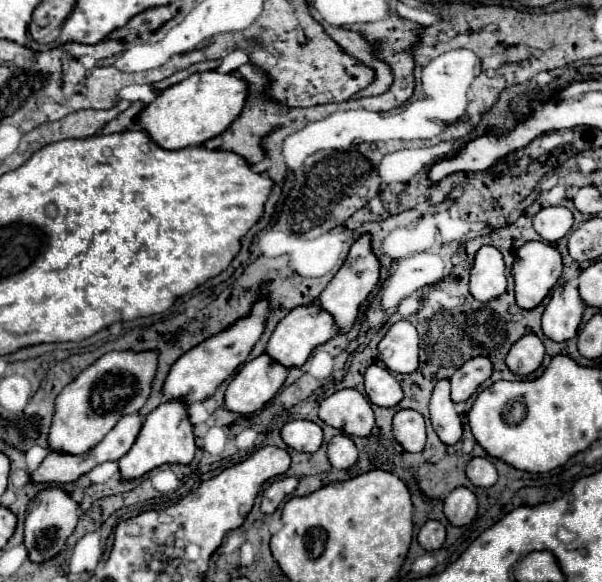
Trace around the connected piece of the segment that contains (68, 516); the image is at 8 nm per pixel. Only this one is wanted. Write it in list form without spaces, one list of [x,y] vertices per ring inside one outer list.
[[[45,488],[33,500],[29,500],[25,514],[25,546],[29,550],[29,558],[33,562],[45,562],[57,556],[65,540],[73,534],[79,522],[79,512],[81,506],[63,488]]]

